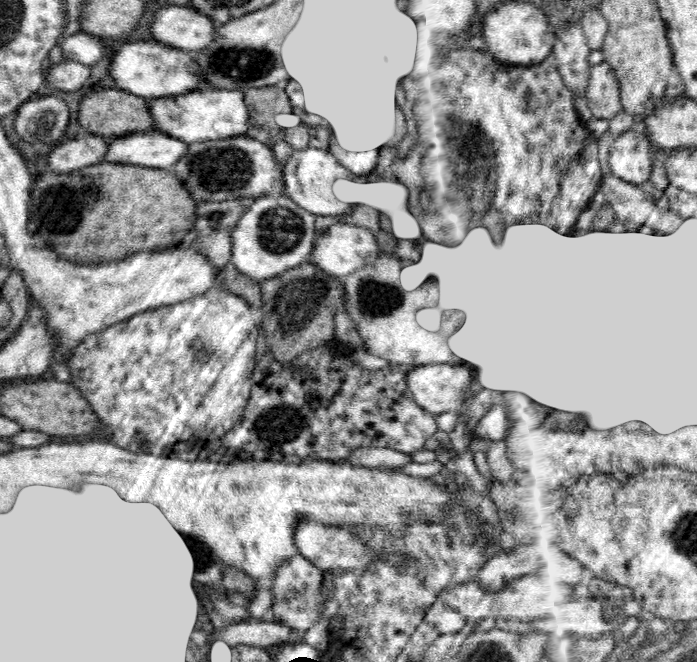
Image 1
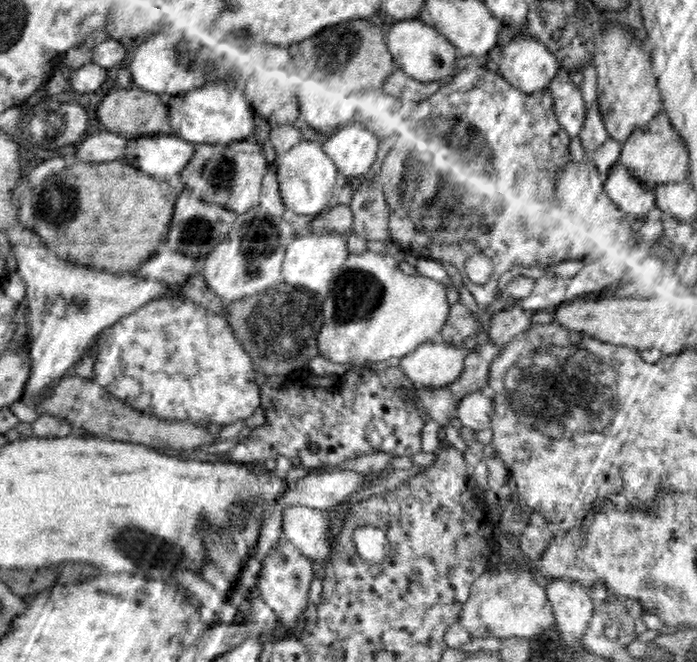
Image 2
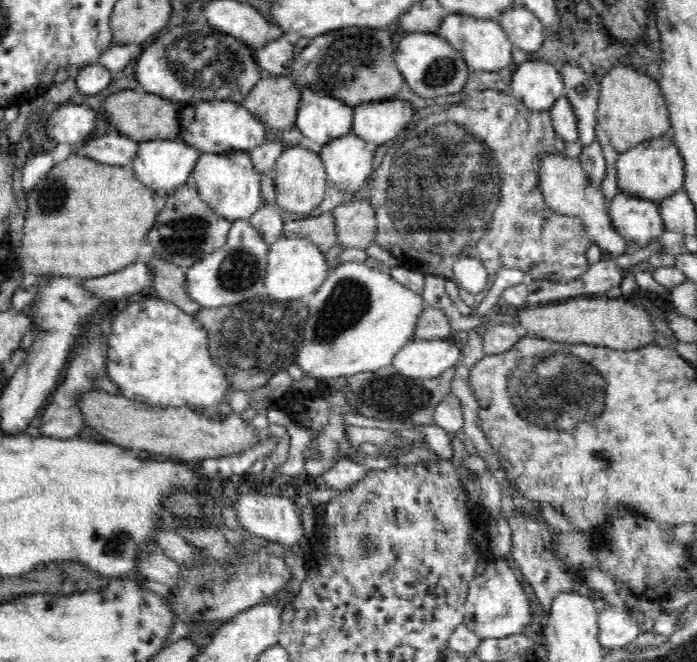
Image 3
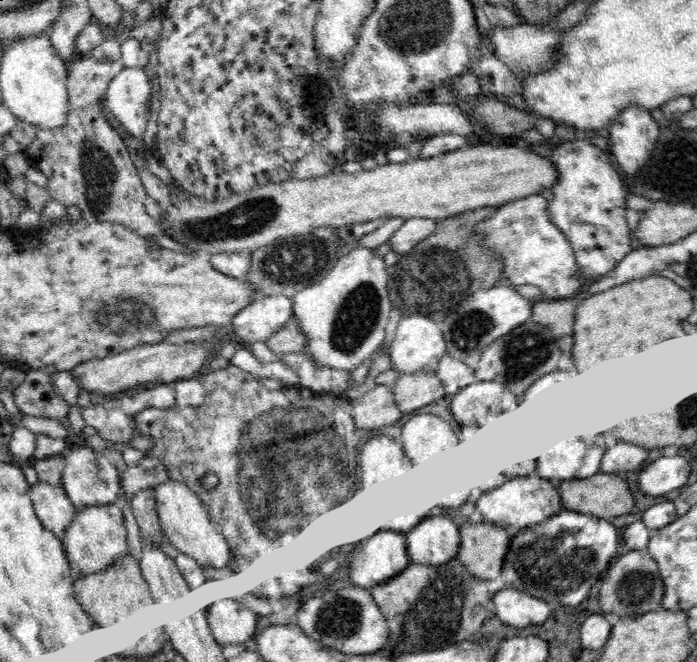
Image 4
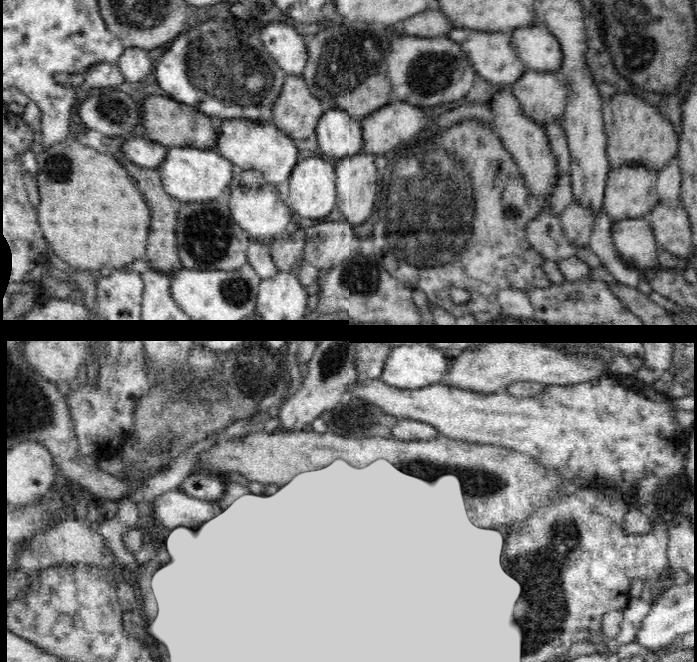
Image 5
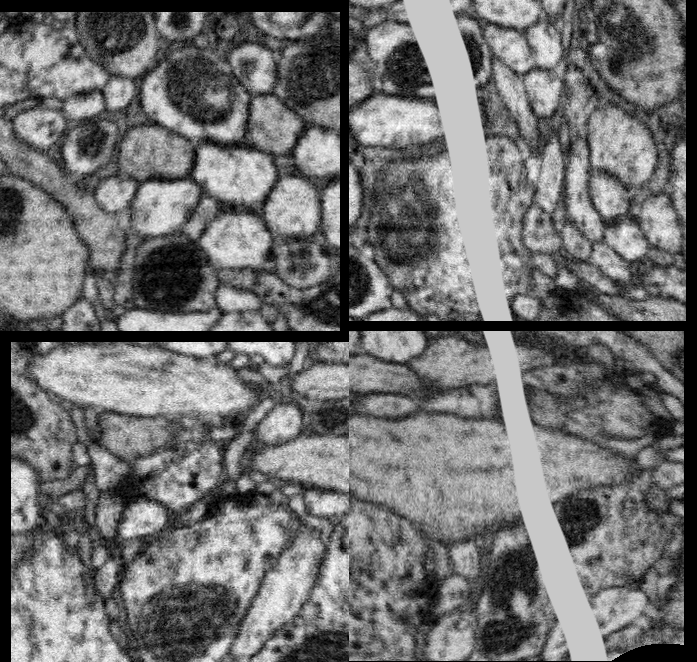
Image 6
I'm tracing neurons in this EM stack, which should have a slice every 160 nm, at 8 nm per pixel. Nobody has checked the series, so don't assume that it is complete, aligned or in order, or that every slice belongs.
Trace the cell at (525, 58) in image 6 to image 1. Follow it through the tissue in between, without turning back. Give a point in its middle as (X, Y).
(443, 2)

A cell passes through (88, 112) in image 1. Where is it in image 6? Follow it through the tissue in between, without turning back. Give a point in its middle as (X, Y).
(146, 152)

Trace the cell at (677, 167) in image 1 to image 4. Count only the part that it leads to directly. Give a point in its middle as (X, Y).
(50, 505)

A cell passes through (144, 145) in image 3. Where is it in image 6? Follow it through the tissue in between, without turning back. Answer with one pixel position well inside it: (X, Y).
(161, 207)

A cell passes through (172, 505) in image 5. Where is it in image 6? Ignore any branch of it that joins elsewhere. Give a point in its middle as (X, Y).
(142, 519)

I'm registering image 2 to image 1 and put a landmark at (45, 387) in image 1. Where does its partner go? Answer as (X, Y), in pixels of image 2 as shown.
(49, 375)

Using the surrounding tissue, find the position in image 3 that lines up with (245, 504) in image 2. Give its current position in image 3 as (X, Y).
(238, 501)

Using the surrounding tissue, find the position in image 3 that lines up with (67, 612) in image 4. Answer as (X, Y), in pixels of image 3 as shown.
(686, 123)

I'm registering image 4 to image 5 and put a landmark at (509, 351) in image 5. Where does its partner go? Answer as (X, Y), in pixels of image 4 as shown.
(184, 355)

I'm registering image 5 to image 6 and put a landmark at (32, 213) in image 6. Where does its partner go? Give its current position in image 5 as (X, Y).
(78, 169)

